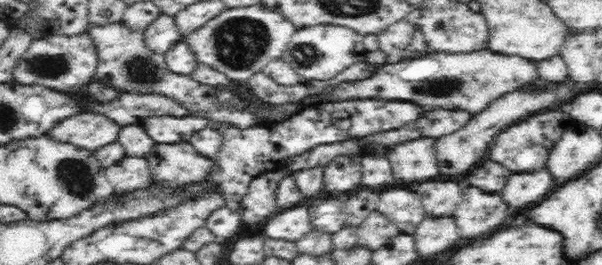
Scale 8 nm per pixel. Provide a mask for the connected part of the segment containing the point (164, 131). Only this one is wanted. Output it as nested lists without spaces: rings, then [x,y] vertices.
[[[155,115],[143,119],[143,129],[155,143],[179,143],[189,141],[197,131],[205,129],[209,121],[201,117],[173,117],[173,115]]]

